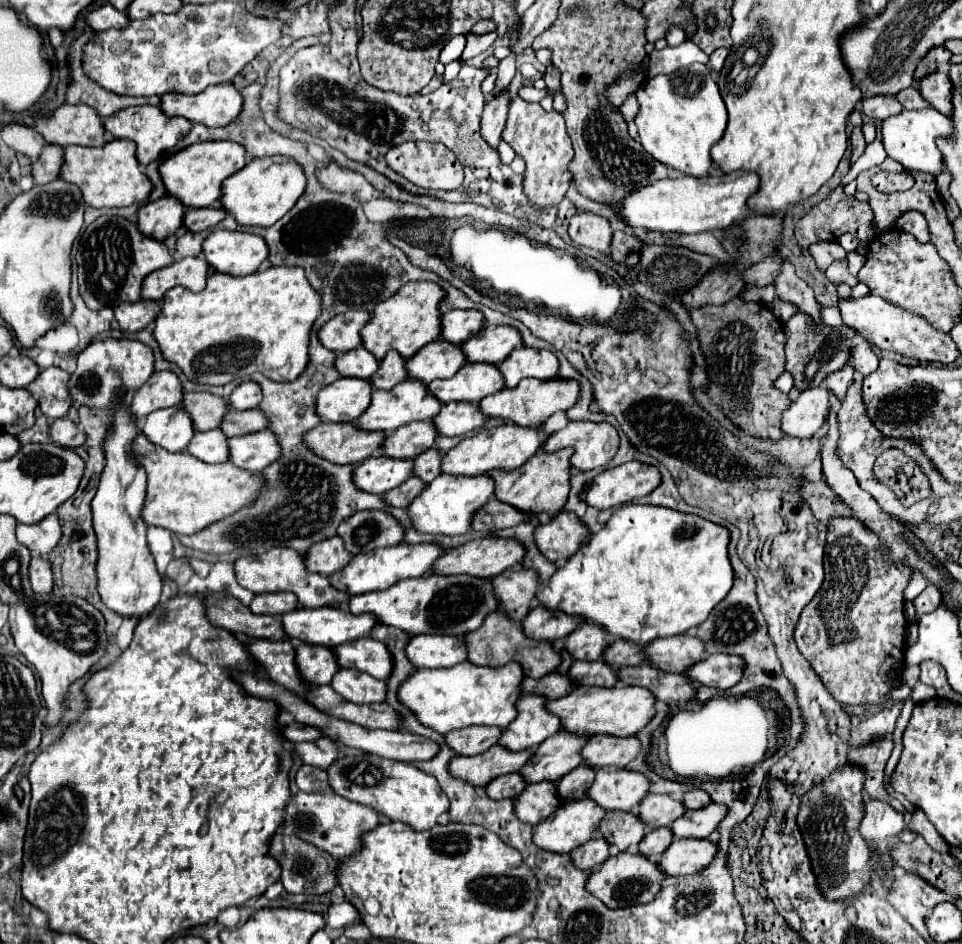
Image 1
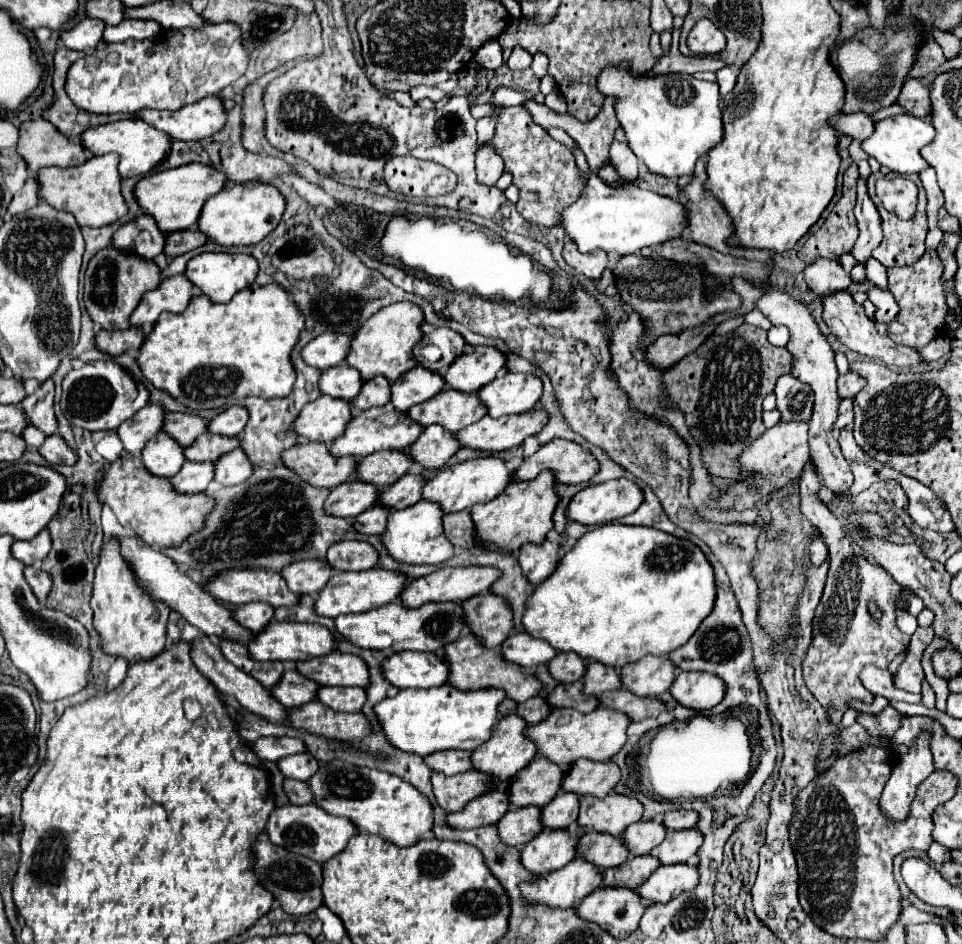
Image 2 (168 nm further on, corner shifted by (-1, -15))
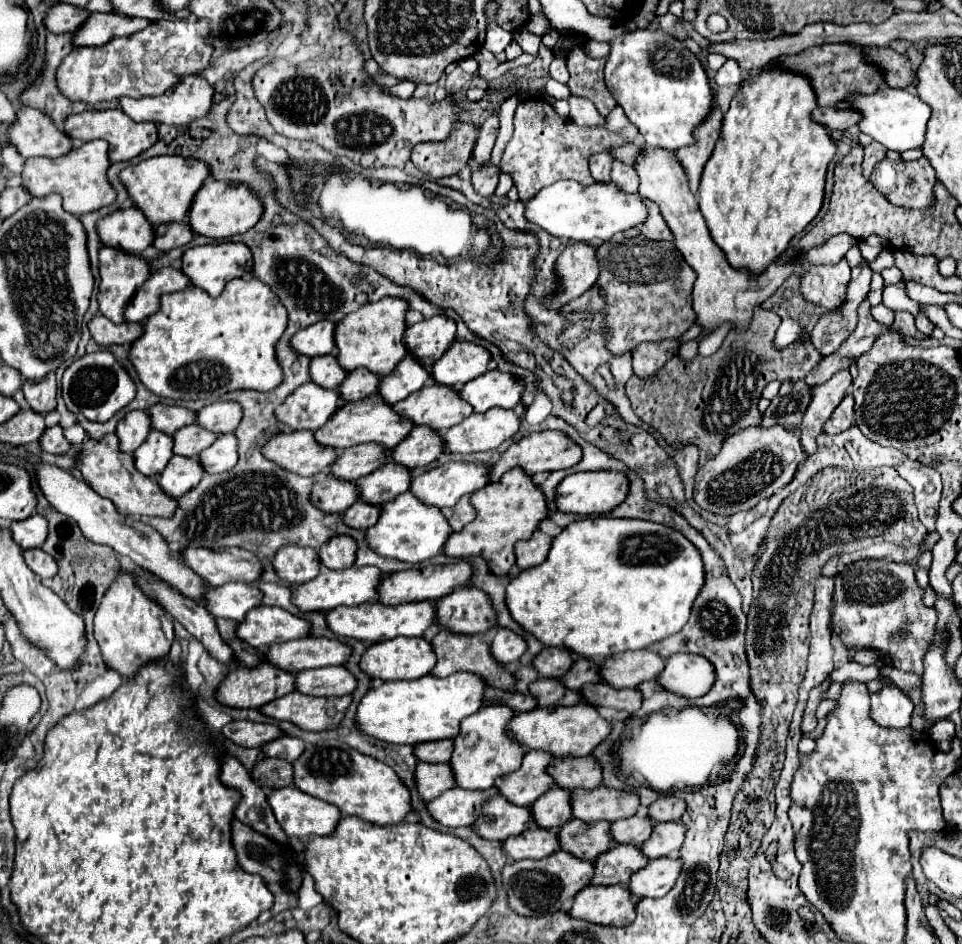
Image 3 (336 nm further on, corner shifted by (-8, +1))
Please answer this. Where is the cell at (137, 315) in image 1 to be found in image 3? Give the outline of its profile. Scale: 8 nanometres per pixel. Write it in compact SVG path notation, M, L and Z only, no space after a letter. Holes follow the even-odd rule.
M101 314L91 318L87 326L89 326L91 338L99 346L113 346L113 344L127 346L127 344L135 342L143 334L143 326L141 324L127 324L127 322L113 324L105 316L101 316Z

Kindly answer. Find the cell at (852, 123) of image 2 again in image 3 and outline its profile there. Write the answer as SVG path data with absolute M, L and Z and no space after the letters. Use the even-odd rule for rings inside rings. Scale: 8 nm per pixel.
M815 108L811 120L825 126L827 130L847 130L855 124L857 112L849 108Z

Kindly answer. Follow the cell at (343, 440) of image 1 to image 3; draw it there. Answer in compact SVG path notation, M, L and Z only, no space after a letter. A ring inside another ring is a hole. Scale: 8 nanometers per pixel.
M279 432L263 444L261 454L279 468L299 476L327 472L331 462L335 462L335 450L315 444L313 432Z

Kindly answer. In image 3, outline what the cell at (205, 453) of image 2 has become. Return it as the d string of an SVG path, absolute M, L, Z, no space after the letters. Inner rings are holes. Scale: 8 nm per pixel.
M189 424L173 434L173 454L195 458L203 448L209 448L215 438L217 436L213 432L207 432L197 424Z

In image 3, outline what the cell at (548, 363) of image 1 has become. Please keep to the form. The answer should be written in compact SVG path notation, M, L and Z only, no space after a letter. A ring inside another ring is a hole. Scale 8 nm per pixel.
M489 370L459 388L459 398L469 402L475 414L483 414L491 408L515 408L523 392L523 382L511 374Z

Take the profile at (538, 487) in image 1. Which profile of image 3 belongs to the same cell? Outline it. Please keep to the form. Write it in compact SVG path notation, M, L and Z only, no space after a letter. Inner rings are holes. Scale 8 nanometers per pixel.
M513 468L511 472L505 472L499 482L487 484L485 488L473 492L471 504L477 512L475 520L461 532L453 532L441 552L455 560L481 556L495 576L507 576L515 564L515 544L519 540L527 540L537 530L537 524L547 516L545 496L525 472Z

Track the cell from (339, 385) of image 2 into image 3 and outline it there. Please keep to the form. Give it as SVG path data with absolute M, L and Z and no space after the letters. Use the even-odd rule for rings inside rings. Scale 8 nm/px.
M315 356L311 358L309 364L309 378L311 382L323 386L323 388L331 388L337 390L339 384L343 382L347 374L339 368L339 362L335 360L335 356Z

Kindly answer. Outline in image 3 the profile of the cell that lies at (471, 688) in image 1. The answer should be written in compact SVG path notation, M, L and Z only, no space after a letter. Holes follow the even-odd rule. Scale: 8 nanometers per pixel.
M455 672L447 678L427 674L411 682L383 682L379 688L369 690L361 698L355 714L355 726L359 732L387 744L415 746L419 742L451 738L459 732L461 720L483 706L485 688L487 684L483 684L477 676L471 676L471 672Z

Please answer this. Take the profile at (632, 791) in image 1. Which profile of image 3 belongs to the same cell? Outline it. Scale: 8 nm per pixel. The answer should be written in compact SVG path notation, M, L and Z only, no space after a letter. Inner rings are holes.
M593 788L591 792L571 792L571 814L583 822L617 822L629 818L639 808L639 796L613 790L613 788Z

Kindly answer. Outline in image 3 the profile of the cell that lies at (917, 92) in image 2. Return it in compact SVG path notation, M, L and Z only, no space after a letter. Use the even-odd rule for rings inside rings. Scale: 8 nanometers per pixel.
M863 48L863 54L869 64L875 64L885 74L887 86L907 88L913 82L915 72L911 70L907 56L901 56L891 48Z

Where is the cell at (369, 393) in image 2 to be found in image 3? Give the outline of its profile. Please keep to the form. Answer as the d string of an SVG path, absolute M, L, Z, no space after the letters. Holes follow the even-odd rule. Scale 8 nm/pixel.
M355 368L353 372L347 374L347 378L339 384L339 396L345 402L355 402L355 400L363 400L363 396L371 396L377 394L379 388L379 380L373 372L367 372L363 368Z

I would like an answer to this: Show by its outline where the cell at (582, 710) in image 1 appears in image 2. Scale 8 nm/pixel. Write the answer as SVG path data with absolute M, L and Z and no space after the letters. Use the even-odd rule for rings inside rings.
M554 708L550 716L538 724L526 728L526 736L536 742L540 754L560 766L570 766L580 758L610 760L626 744L626 730L632 724L624 712L612 712L610 708L596 708L590 714L576 712L574 708Z

